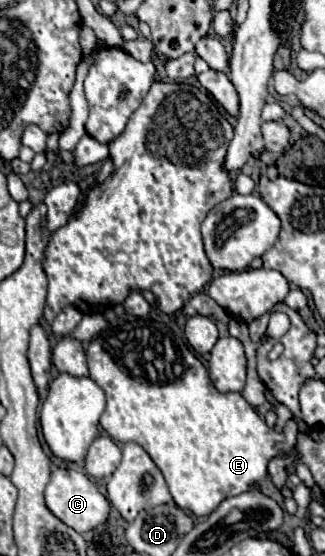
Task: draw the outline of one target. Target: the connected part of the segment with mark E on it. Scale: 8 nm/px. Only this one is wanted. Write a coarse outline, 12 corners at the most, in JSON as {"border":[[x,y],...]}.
{"border":[[163,322],[89,344],[103,430],[197,518],[297,444]]}

